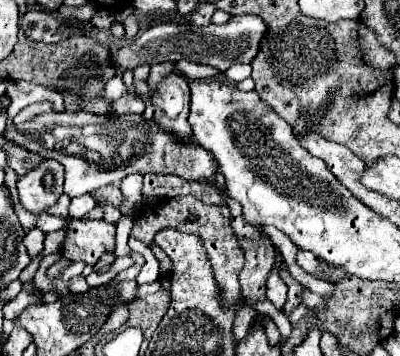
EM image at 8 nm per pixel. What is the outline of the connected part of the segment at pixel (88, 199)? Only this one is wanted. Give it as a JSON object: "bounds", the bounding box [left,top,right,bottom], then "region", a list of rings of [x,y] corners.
{"bounds":[70,194,96,218],"region":[[[90,194],[72,198],[72,204],[70,204],[70,218],[84,218],[94,206],[96,206],[96,202],[94,202],[94,198],[92,198]]]}

